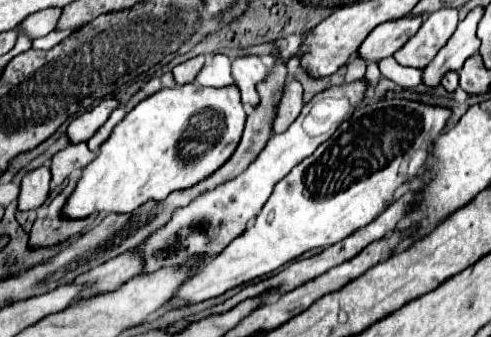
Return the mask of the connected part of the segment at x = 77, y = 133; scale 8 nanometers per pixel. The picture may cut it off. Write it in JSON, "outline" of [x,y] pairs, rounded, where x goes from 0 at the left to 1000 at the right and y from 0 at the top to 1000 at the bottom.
{"outline":[[[214,291],[198,320],[165,338],[161,350],[153,350],[141,380],[136,380],[136,404],[149,427],[157,421],[173,421],[181,415],[206,374],[210,362],[226,344],[230,326],[238,326],[246,315],[246,303],[238,291]]]}

